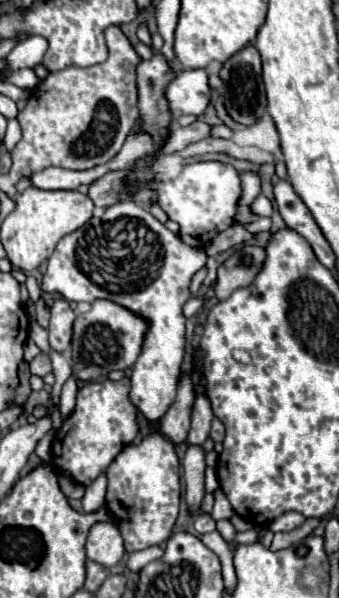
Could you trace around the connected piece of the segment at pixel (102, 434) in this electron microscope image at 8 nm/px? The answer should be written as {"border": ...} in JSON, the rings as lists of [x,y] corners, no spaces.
{"border":[[[123,377],[119,381],[89,381],[85,383],[79,393],[77,393],[77,405],[75,405],[75,411],[71,413],[69,419],[63,421],[63,425],[59,427],[55,439],[53,439],[53,445],[51,445],[51,465],[55,467],[55,471],[69,471],[69,477],[87,487],[91,485],[101,473],[107,471],[109,463],[121,453],[123,447],[127,447],[135,435],[139,433],[139,427],[137,427],[137,421],[135,421],[135,413],[137,409],[129,403],[129,379]]]}

